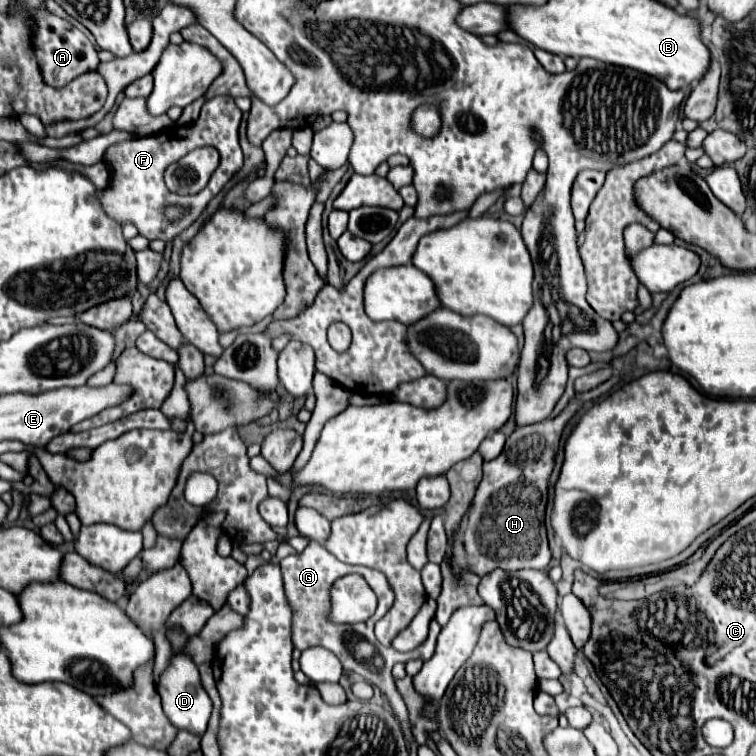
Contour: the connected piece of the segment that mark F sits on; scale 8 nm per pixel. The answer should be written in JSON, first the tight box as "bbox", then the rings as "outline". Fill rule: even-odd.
{"bbox":[96,96,244,242],"outline":[[[214,96],[202,108],[198,120],[192,124],[172,126],[172,128],[168,128],[168,132],[142,136],[142,138],[136,138],[130,142],[110,146],[104,152],[104,162],[110,164],[112,178],[104,190],[96,192],[96,198],[102,206],[102,210],[122,226],[128,222],[134,224],[138,228],[138,232],[146,238],[152,238],[152,240],[160,238],[164,242],[170,242],[200,216],[204,206],[224,188],[224,184],[232,178],[232,174],[236,174],[242,168],[244,155],[240,144],[238,144],[238,126],[240,126],[241,120],[242,111],[234,104],[232,96]],[[218,102],[226,104],[226,110],[210,108],[210,104],[218,104]],[[200,146],[214,146],[220,152],[220,166],[214,170],[208,186],[204,190],[200,190],[198,194],[194,194],[194,196],[172,194],[164,184],[164,168],[168,168],[168,164],[180,160],[182,156],[186,156],[188,152],[192,152],[194,148],[200,148]],[[174,204],[186,208],[188,212],[176,222],[166,222],[164,210]]]}

